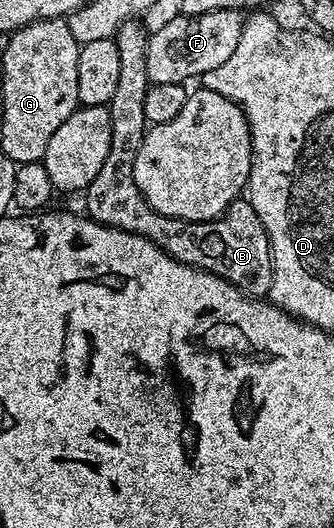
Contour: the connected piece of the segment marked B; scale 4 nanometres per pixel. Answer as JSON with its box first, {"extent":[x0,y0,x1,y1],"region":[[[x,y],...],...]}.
{"extent":[85,20,273,299],"region":[[[139,20],[121,23],[115,34],[121,73],[117,80],[117,92],[113,92],[113,100],[109,103],[109,153],[85,191],[86,217],[109,228],[133,232],[149,240],[181,264],[189,264],[198,270],[221,276],[248,298],[266,299],[271,293],[273,280],[271,245],[265,232],[265,224],[261,224],[261,216],[253,212],[250,201],[232,202],[227,207],[225,216],[210,218],[207,222],[190,222],[177,220],[173,216],[161,216],[161,212],[154,210],[149,200],[141,196],[141,188],[137,188],[133,168],[137,164],[137,152],[141,152],[141,140],[145,140],[149,125],[145,120],[145,92],[149,85],[146,74],[148,37],[148,30]]]}

